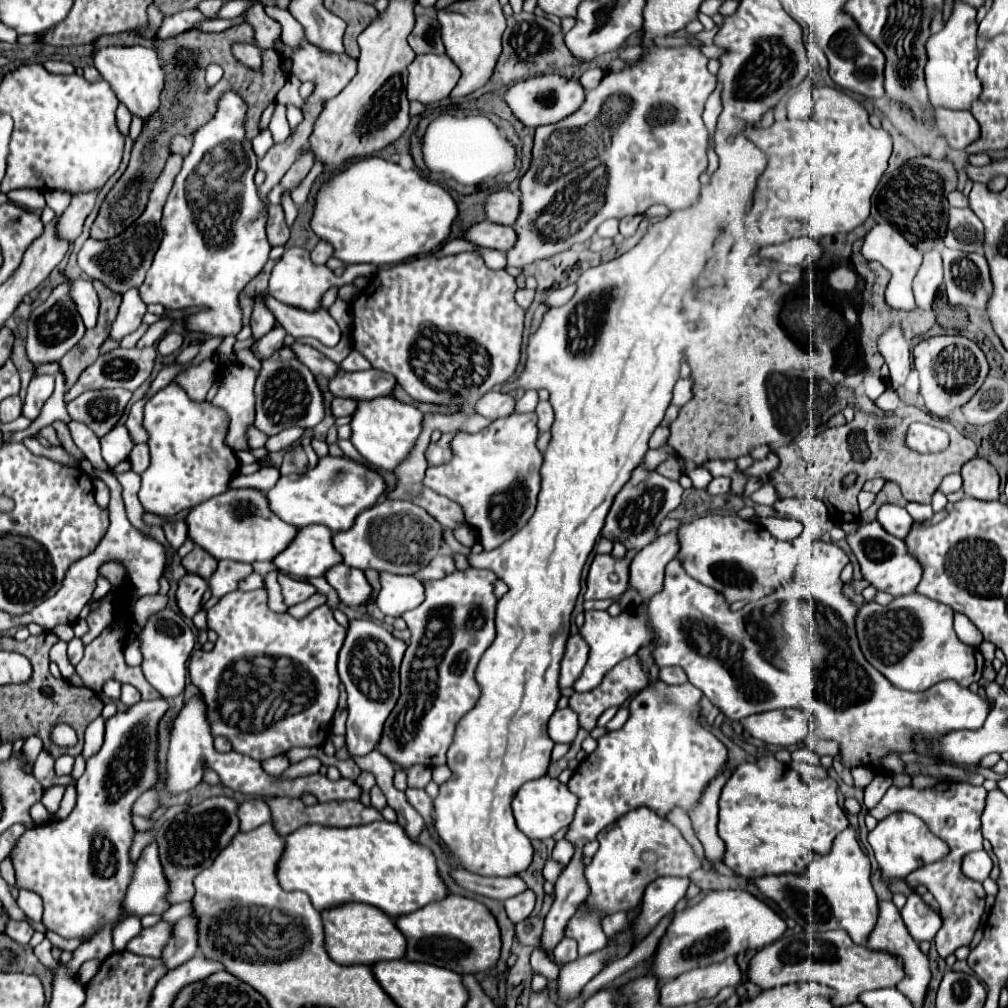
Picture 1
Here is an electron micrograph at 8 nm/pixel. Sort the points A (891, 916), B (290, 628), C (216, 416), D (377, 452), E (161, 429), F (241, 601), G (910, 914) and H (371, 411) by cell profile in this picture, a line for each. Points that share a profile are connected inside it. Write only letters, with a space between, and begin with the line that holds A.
A
B F
C E
D H
G

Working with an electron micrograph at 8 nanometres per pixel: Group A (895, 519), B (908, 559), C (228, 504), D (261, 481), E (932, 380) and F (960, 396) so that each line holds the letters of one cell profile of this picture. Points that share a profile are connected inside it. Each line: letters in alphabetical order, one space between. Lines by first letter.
A
B
C
D
E F

